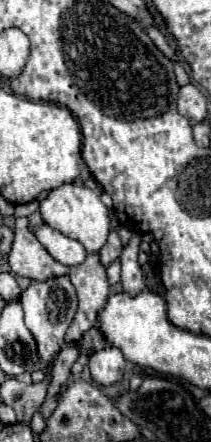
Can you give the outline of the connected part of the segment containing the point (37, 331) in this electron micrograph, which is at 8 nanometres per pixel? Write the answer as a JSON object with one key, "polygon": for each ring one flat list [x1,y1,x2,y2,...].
{"polygon":[[57,276,53,280,43,280,43,282,33,280,21,292,21,304,25,310,25,326,31,330,31,334,37,340,39,356,45,364,49,364,61,350,61,346,65,342,65,330,69,328,69,324,77,312,75,288,73,288,69,276]]}

